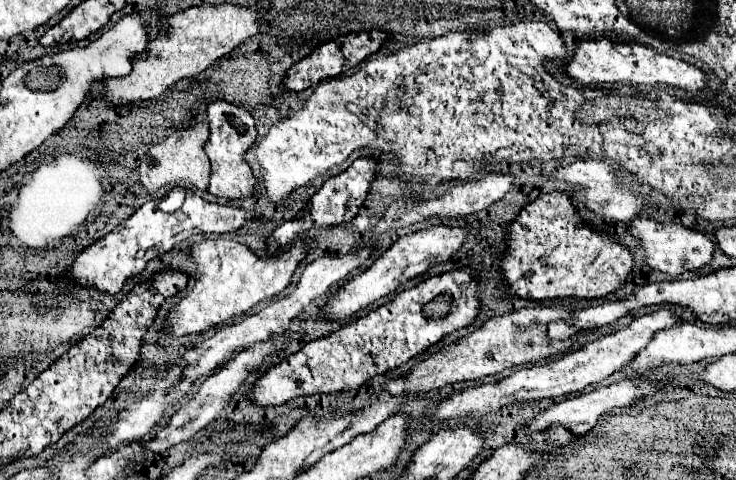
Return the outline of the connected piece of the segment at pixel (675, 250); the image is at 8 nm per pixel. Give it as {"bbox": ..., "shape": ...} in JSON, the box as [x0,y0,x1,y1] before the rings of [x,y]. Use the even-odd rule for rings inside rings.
{"bbox":[629,219,715,277],"shape":[[[633,219],[629,223],[629,231],[635,237],[639,237],[641,245],[647,249],[645,265],[649,265],[651,269],[669,273],[671,277],[681,275],[683,271],[695,271],[713,259],[715,243],[701,231],[685,227],[681,223],[659,223],[653,219]]]}

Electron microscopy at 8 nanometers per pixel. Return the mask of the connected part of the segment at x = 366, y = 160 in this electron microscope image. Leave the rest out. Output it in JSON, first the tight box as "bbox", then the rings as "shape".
{"bbox":[305,157,379,225],"shape":[[[359,157],[343,173],[329,177],[323,183],[323,187],[311,197],[311,203],[305,209],[309,213],[311,225],[337,225],[337,223],[353,219],[357,215],[359,207],[363,205],[363,201],[367,197],[367,191],[369,191],[369,185],[375,179],[377,171],[379,171],[379,159],[375,159],[375,157]]]}

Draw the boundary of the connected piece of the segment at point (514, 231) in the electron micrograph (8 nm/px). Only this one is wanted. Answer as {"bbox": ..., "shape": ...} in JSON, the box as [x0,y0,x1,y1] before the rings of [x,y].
{"bbox":[501,191,635,299],"shape":[[[565,191],[539,195],[509,227],[509,253],[501,259],[509,295],[531,299],[605,297],[621,289],[633,275],[635,251],[617,243],[607,231],[585,223]]]}

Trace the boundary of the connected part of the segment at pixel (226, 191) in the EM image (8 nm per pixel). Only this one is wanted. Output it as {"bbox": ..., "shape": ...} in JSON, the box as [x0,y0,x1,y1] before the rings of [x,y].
{"bbox":[205,99,257,199],"shape":[[[215,99],[207,105],[207,119],[209,119],[209,127],[211,127],[209,141],[205,143],[205,153],[211,159],[211,181],[209,181],[207,191],[221,199],[251,197],[255,177],[245,159],[249,147],[257,139],[257,129],[255,129],[255,121],[253,121],[251,113],[245,111],[243,107]]]}

